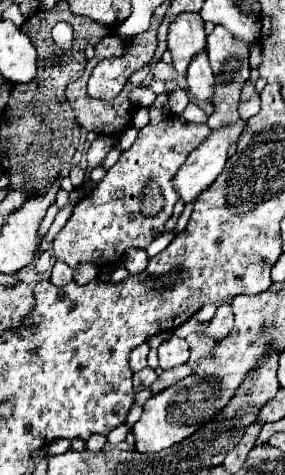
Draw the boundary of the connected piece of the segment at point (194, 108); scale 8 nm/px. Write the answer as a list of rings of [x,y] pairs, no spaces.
[[[188,103],[188,107],[180,115],[176,115],[176,119],[182,121],[182,123],[206,123],[208,115],[198,105]]]

